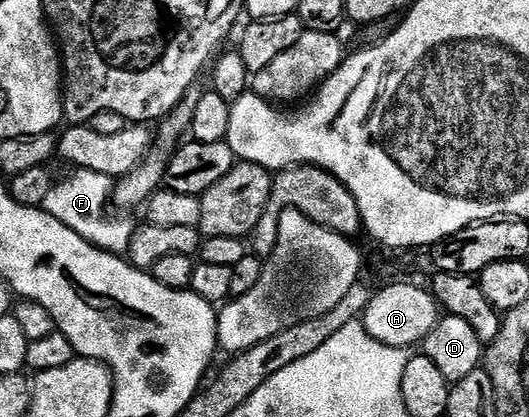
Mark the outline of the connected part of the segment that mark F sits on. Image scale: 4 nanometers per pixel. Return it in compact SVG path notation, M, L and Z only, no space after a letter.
M77 169L66 181L58 180L54 184L51 195L47 195L43 208L46 213L59 219L59 223L71 227L71 231L75 231L75 235L79 235L87 243L108 253L125 255L129 252L129 244L135 225L134 222L131 223L125 218L128 216L112 217L109 214L114 188L114 178L99 175L99 171Z

